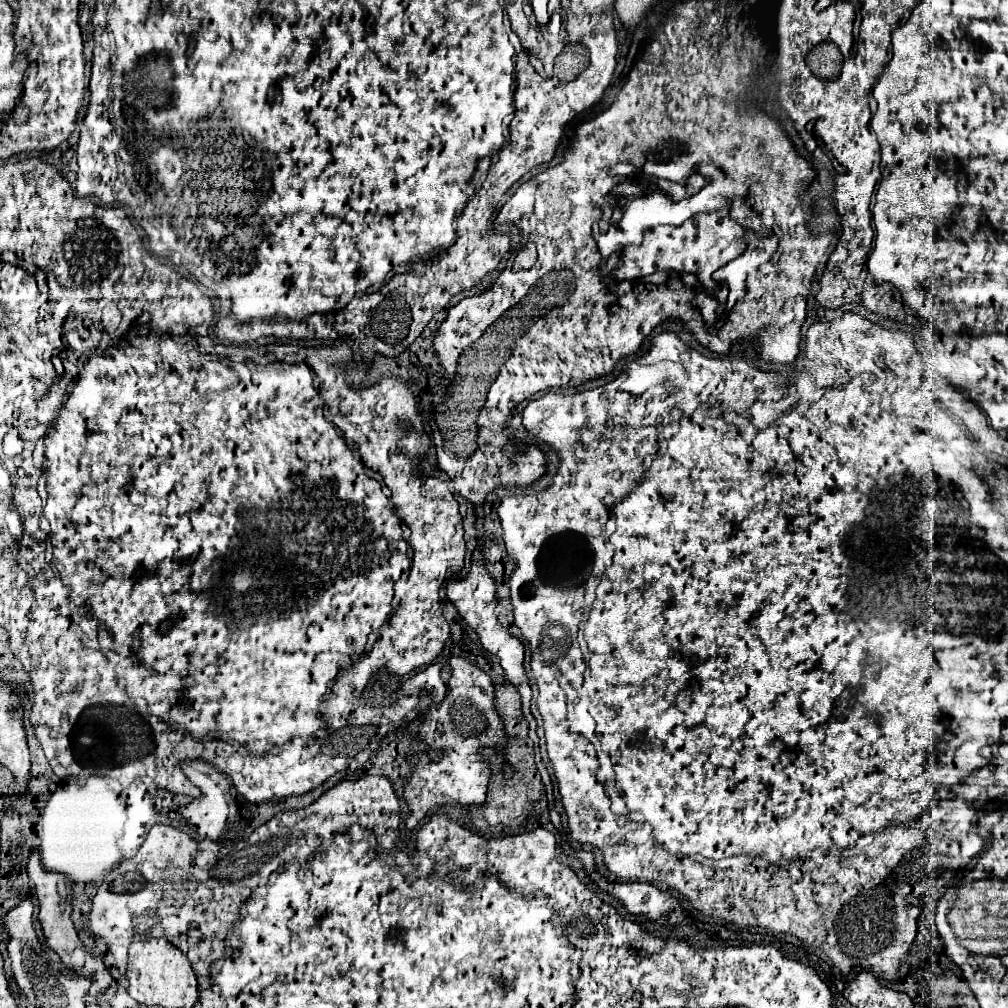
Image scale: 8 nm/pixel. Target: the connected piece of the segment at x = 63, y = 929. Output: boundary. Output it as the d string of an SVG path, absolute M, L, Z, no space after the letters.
M36 851L30 853L28 877L32 879L34 891L36 891L36 897L38 897L38 909L40 909L40 911L38 911L38 921L40 921L40 925L42 925L42 935L44 935L44 939L46 939L46 945L60 955L62 963L64 963L74 975L90 975L90 977L94 979L88 995L86 995L86 1003L94 1003L96 997L98 997L100 993L104 993L104 989L110 985L112 977L108 975L102 959L96 957L96 955L92 955L92 953L82 945L82 941L80 941L80 937L78 937L78 933L76 933L76 929L74 929L74 925L72 925L72 921L70 921L70 911L72 911L72 905L70 905L72 893L70 893L70 889L68 889L68 883L70 883L70 881L68 881L64 875L54 875L54 873L46 871L46 869L40 865L40 859L38 859L38 853L36 853Z

